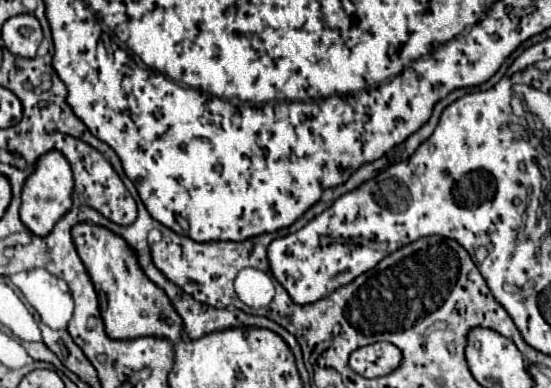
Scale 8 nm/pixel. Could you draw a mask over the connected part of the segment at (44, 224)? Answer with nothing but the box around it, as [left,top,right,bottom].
[20,150,74,236]

